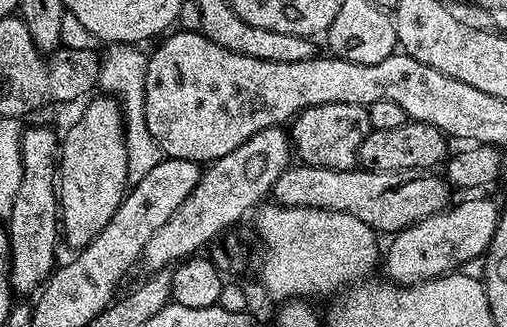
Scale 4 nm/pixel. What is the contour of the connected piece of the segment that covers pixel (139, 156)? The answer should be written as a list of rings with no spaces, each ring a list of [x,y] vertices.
[[[113,43],[106,49],[108,49],[107,53],[104,52],[100,60],[98,86],[120,103],[126,135],[127,180],[130,184],[135,184],[164,158],[145,122],[145,78],[148,74],[148,54],[131,43]]]

